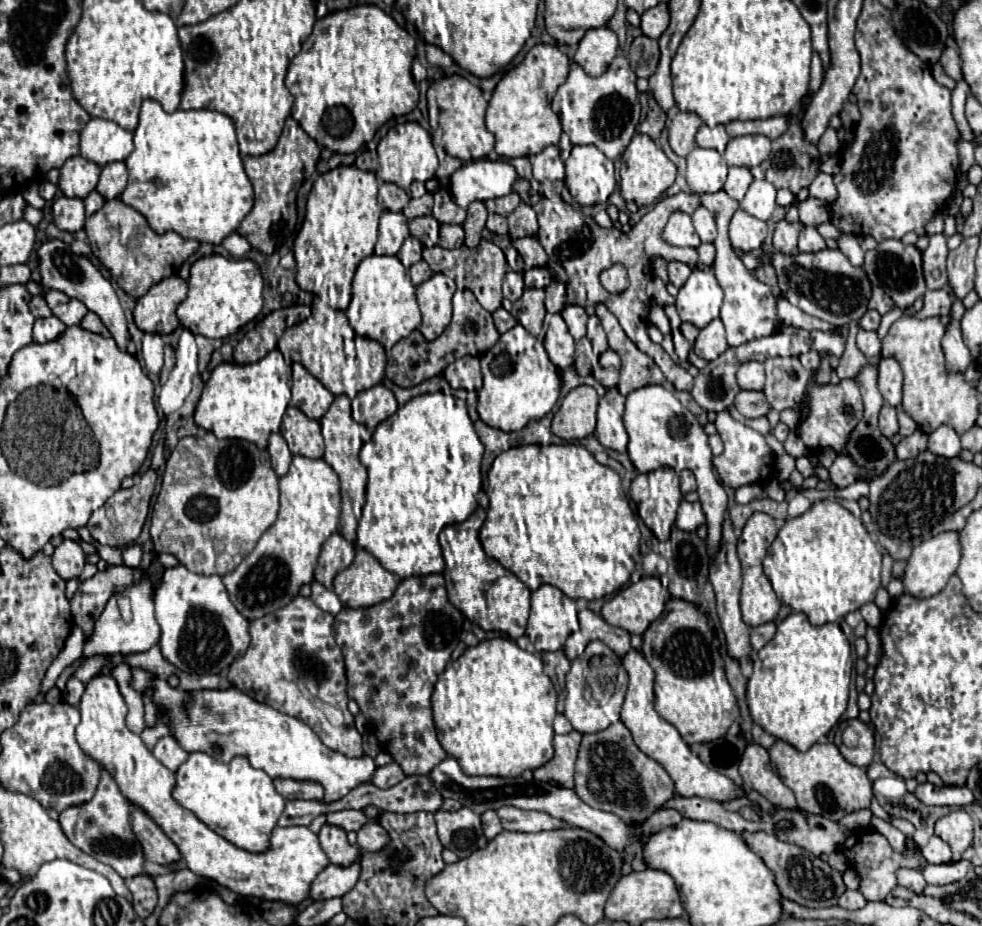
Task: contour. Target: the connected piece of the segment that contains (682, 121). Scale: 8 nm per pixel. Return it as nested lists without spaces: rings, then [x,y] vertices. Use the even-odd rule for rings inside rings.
[[[679,112],[669,126],[669,146],[677,156],[687,156],[697,144],[695,144],[695,134],[701,128],[703,120],[693,114],[693,112]]]

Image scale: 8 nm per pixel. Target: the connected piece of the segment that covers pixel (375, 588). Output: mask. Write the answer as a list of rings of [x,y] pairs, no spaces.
[[[359,548],[349,568],[335,576],[335,594],[349,608],[369,608],[389,600],[397,588],[397,576],[387,572],[375,556]]]

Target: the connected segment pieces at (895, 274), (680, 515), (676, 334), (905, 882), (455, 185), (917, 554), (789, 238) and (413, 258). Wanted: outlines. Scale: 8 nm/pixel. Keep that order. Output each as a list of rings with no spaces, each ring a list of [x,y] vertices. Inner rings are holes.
[[[883,240],[875,250],[865,252],[863,268],[871,284],[883,288],[899,308],[909,308],[917,298],[927,292],[921,270],[921,250],[917,246],[905,246],[901,240]]]
[[[683,500],[677,510],[677,528],[685,532],[693,532],[701,524],[705,524],[705,512],[701,508],[701,502],[687,502]]]
[[[679,329],[671,331],[675,353],[681,362],[688,360],[691,344],[685,339]]]
[[[899,868],[899,872],[895,872],[897,880],[901,886],[913,890],[913,892],[921,892],[923,886],[925,886],[925,880],[921,876],[921,872],[917,870],[911,870],[911,868]]]
[[[475,160],[467,166],[461,166],[451,176],[451,194],[455,204],[467,208],[475,200],[491,200],[511,192],[517,172],[507,162]]]
[[[941,532],[937,536],[933,536],[931,540],[925,540],[923,544],[919,544],[911,558],[907,560],[907,568],[903,574],[903,584],[905,590],[917,598],[927,598],[937,594],[939,590],[945,588],[947,580],[955,574],[957,566],[961,560],[961,544],[959,544],[959,532]]]
[[[781,220],[775,228],[775,234],[773,234],[773,246],[777,250],[781,250],[783,254],[797,254],[797,236],[799,236],[799,230],[803,228],[801,222],[795,222],[795,224],[789,224],[785,220]]]
[[[409,236],[409,238],[403,242],[403,246],[401,246],[397,258],[401,260],[401,264],[403,264],[405,268],[409,268],[411,264],[415,264],[415,262],[421,260],[421,250],[423,250],[421,242],[415,240],[413,236]]]

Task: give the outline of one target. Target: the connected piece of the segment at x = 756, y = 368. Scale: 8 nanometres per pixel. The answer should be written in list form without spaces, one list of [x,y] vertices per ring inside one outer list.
[[[761,362],[741,364],[737,372],[737,382],[741,390],[763,390],[765,388],[765,370]]]

